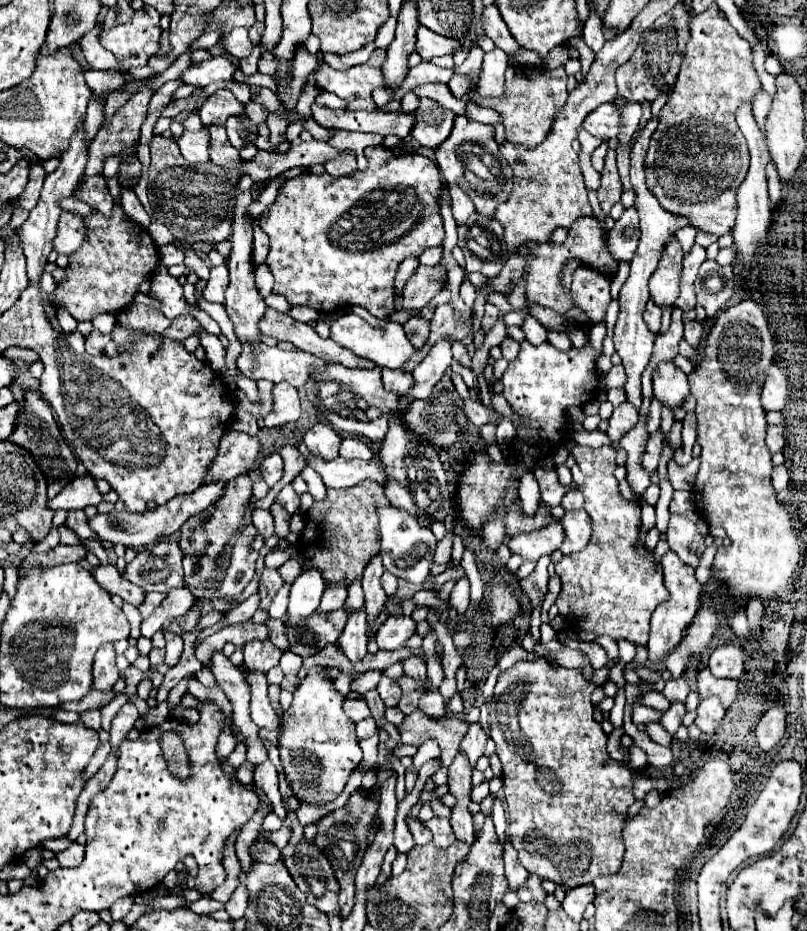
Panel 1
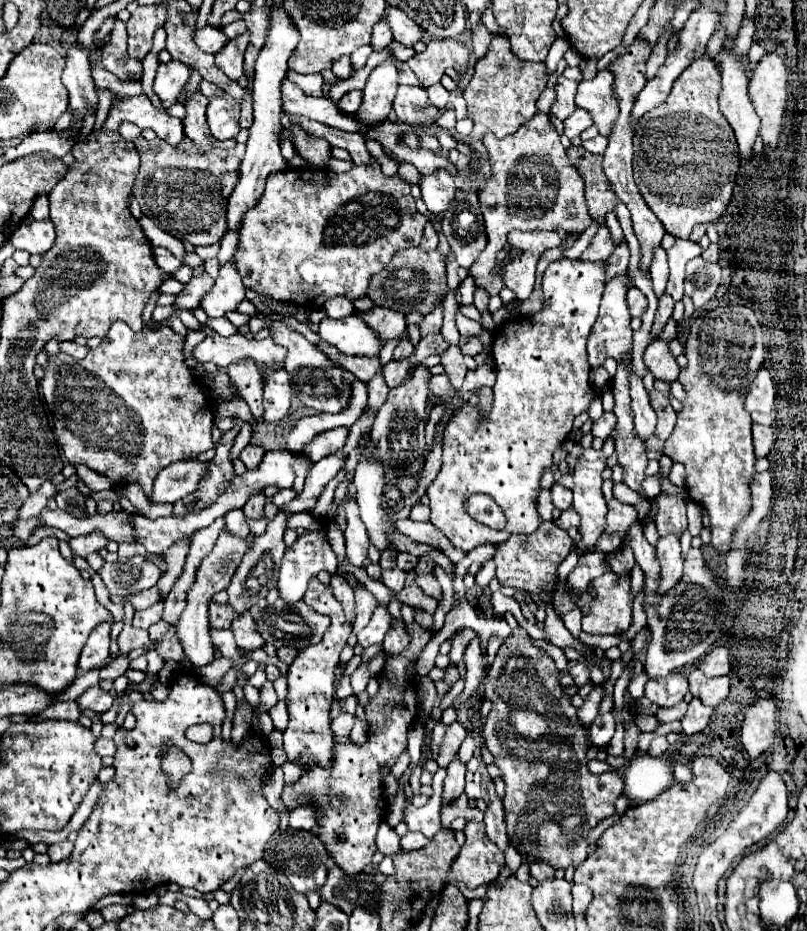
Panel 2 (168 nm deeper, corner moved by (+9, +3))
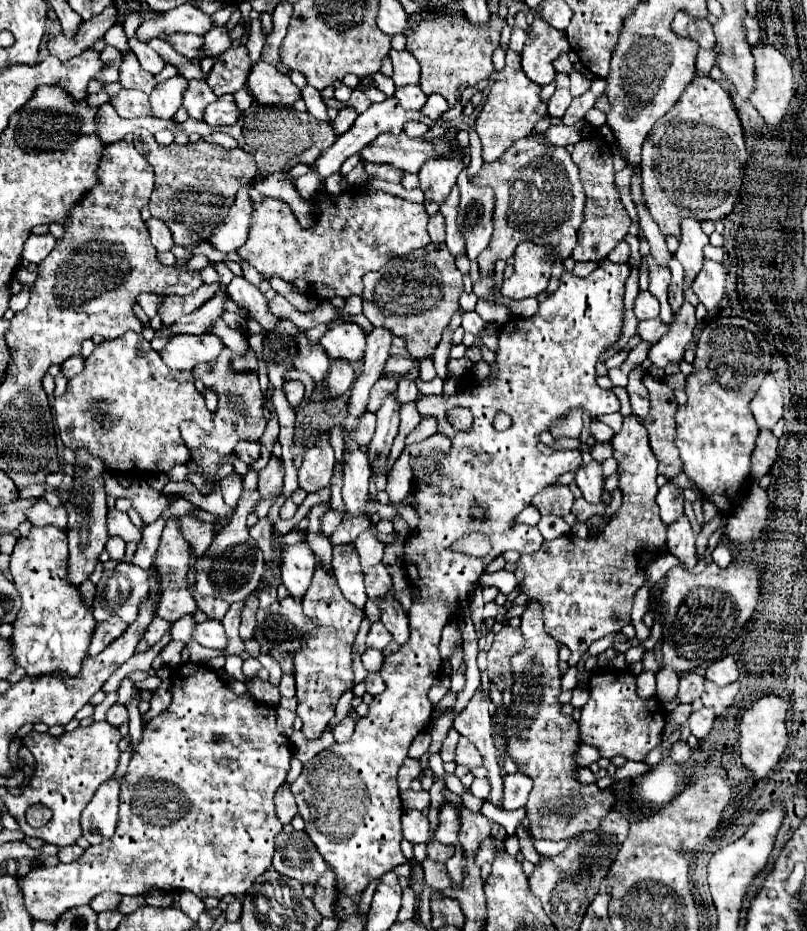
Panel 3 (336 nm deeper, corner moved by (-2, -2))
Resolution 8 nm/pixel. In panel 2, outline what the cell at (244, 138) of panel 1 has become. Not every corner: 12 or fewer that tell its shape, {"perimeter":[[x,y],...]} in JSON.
{"perimeter":[[211,97],[207,123],[215,139],[239,133],[239,103]]}

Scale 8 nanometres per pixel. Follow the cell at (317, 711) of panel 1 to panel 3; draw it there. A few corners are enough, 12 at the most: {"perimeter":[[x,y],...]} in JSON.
{"perimeter":[[318,562],[306,616],[326,626],[294,654],[296,712],[318,740],[354,686],[364,612]]}

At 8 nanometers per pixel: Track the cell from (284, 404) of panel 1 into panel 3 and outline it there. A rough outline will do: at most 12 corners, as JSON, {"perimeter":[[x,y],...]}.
{"perimeter":[[300,380],[284,382],[282,390],[292,408],[304,400]]}

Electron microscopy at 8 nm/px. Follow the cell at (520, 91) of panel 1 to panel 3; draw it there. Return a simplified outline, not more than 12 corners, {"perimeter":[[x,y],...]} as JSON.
{"perimeter":[[521,53],[504,70],[476,118],[484,162],[530,136],[548,114]]}

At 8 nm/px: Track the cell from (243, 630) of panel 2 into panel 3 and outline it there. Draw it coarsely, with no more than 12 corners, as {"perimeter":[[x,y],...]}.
{"perimeter":[[246,602],[240,624],[242,642],[254,638],[258,602]]}

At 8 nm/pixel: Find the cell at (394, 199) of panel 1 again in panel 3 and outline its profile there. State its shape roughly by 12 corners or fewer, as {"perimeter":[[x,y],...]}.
{"perimeter":[[252,190],[238,256],[326,302],[430,244],[424,204],[316,192],[312,226]]}

